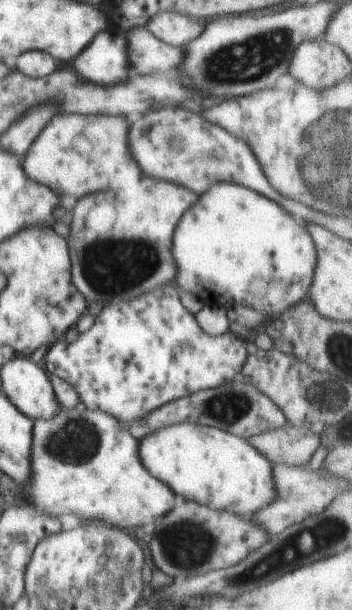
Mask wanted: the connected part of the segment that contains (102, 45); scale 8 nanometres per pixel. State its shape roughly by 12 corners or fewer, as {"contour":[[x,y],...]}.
{"contour":[[107,30],[75,58],[79,77],[125,83],[127,39]]}

